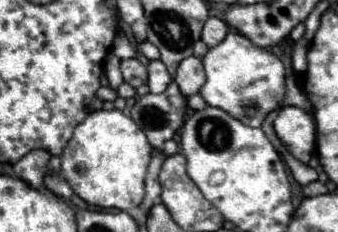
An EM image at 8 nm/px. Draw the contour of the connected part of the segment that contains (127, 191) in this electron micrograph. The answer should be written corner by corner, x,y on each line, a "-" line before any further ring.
92,111
74,129
62,153
62,177
70,183
74,193
104,209
130,209
138,207
144,199
144,177
150,163
152,147
142,135
142,129
124,111

